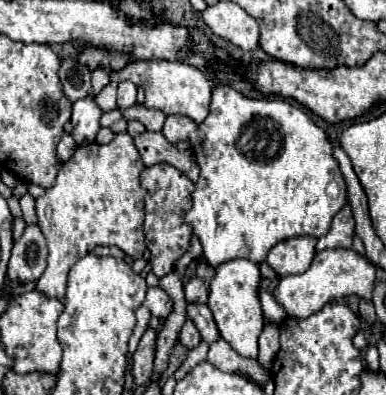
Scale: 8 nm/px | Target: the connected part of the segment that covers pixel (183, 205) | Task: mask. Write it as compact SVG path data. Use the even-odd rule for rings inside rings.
M169 163L147 167L141 173L141 185L147 189L145 237L147 237L147 249L151 251L151 267L157 277L163 277L173 271L175 261L189 249L193 229L185 223L185 213L193 205L191 191L195 189L195 185L179 169L171 167Z

